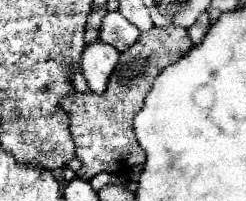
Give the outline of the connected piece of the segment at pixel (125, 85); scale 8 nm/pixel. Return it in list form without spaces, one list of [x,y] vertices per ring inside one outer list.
[[[172,25],[172,29],[152,27],[148,33],[140,33],[136,45],[120,53],[120,61],[104,93],[80,93],[72,89],[64,95],[64,99],[60,99],[60,109],[64,109],[64,113],[68,113],[70,117],[76,157],[82,161],[82,167],[80,171],[76,171],[76,177],[90,181],[102,171],[118,173],[116,169],[120,167],[134,167],[146,161],[146,153],[136,143],[132,119],[142,109],[144,97],[152,89],[152,83],[162,73],[162,69],[176,63],[190,47],[192,41],[186,29],[180,29],[176,25]]]

